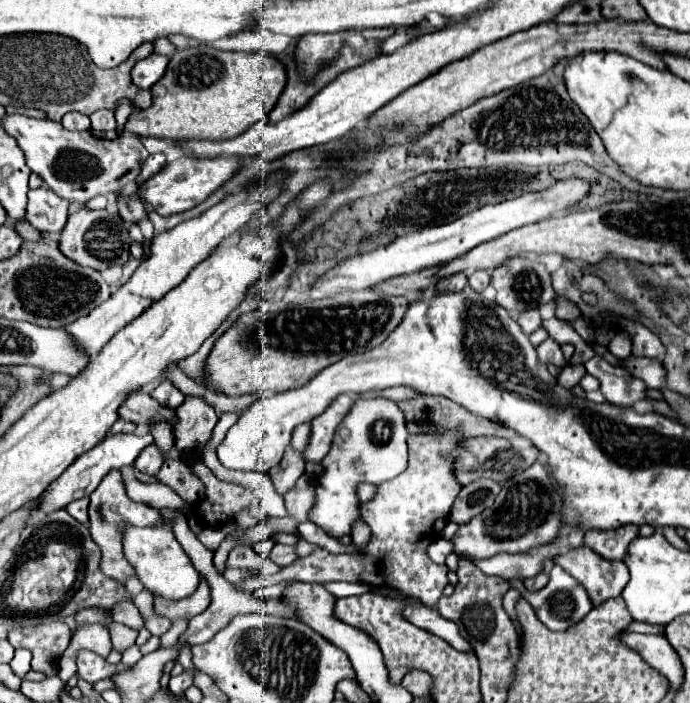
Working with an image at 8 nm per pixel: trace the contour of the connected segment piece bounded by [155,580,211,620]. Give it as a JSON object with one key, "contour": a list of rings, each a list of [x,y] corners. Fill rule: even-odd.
{"contour":[[[203,580],[193,596],[183,598],[179,602],[165,602],[163,598],[155,596],[155,612],[161,614],[161,616],[167,616],[169,620],[173,620],[173,618],[193,618],[193,616],[201,614],[209,606],[209,602],[211,602],[209,586]]]}

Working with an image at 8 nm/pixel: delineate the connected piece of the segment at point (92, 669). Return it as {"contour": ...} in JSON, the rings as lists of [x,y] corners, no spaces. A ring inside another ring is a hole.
{"contour":[[[79,650],[77,660],[79,660],[79,676],[83,680],[87,680],[89,684],[109,678],[111,674],[117,674],[117,672],[123,672],[129,668],[125,664],[107,664],[105,658],[101,658],[99,654],[95,654],[91,650]]]}

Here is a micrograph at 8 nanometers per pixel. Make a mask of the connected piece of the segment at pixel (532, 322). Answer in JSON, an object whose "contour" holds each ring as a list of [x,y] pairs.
{"contour":[[[531,308],[531,310],[521,312],[521,316],[519,316],[519,326],[521,326],[521,330],[523,330],[527,336],[529,336],[531,332],[535,332],[535,330],[541,326],[539,310],[537,310],[537,308]]]}

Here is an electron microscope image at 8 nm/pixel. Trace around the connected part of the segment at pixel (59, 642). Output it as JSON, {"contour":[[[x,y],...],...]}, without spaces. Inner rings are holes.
{"contour":[[[63,620],[27,628],[13,628],[9,632],[11,646],[31,650],[33,654],[31,668],[47,676],[57,674],[57,662],[65,652],[65,648],[69,646],[69,640],[71,632]]]}

